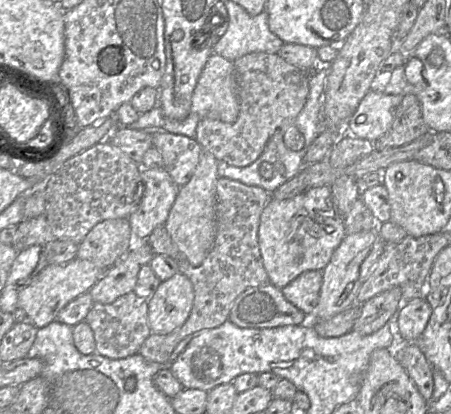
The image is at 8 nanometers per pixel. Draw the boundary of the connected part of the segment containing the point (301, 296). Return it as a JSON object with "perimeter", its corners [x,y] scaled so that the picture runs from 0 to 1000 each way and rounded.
{"perimeter":[[[687,652],[665,662],[623,698],[636,727],[681,763],[692,763],[707,727],[716,659]]]}

